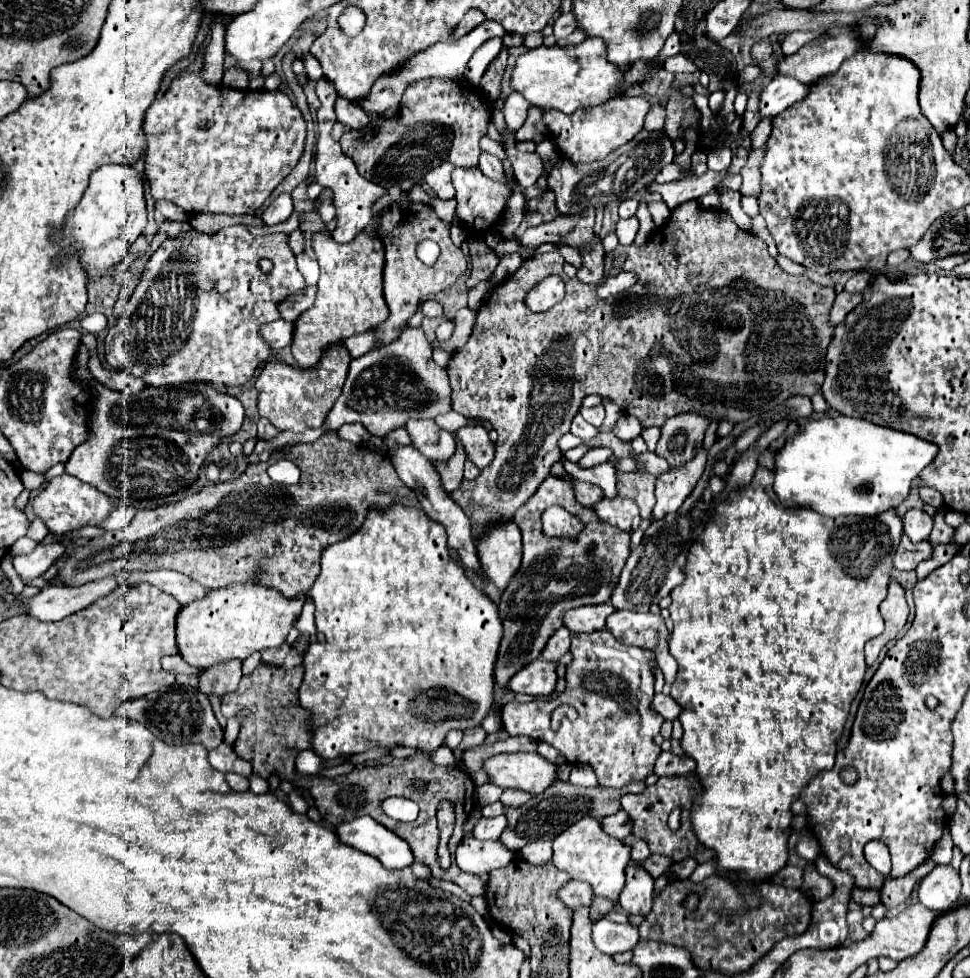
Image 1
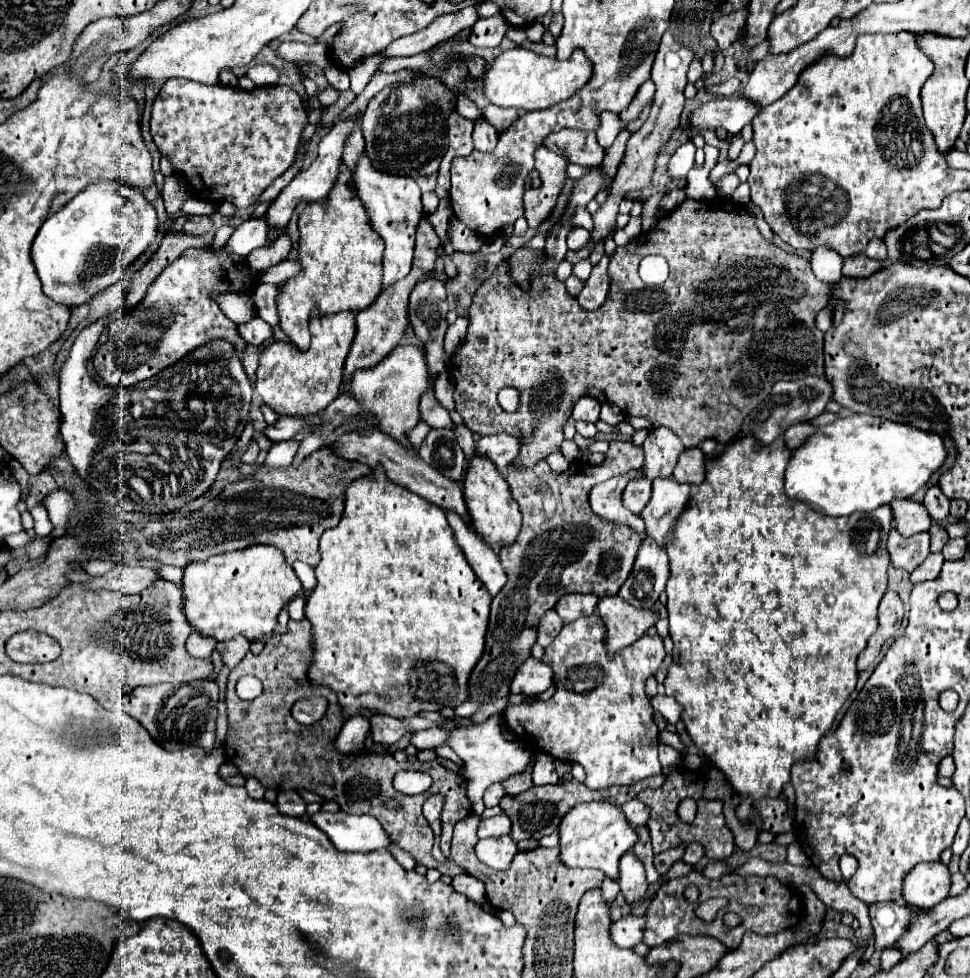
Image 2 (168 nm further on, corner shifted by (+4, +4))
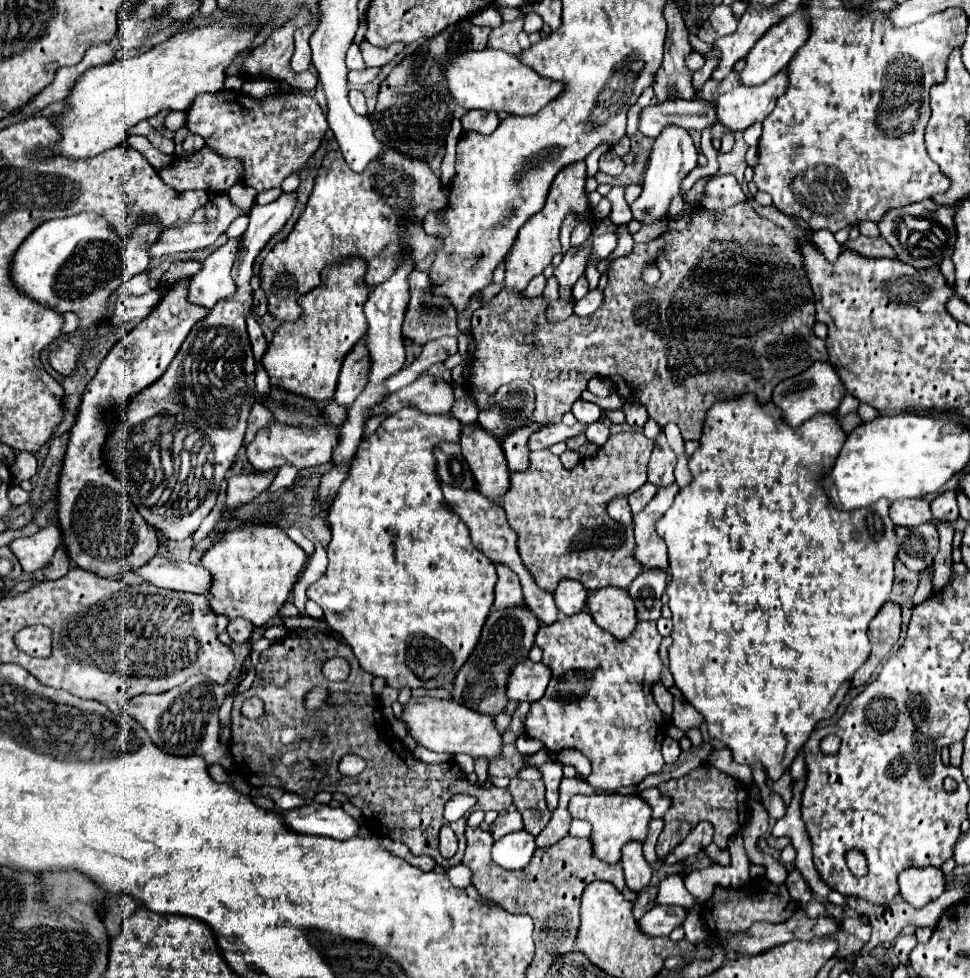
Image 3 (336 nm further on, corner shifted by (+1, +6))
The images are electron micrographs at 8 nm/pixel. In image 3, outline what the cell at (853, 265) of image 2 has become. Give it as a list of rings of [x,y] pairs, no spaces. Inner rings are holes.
[[[859,236],[859,238],[855,238],[855,240],[847,240],[843,246],[845,246],[845,248],[851,248],[851,250],[855,250],[857,254],[867,256],[867,258],[881,258],[881,256],[885,256],[885,258],[895,258],[893,248],[891,248],[891,246],[887,244],[887,240],[881,238],[881,236],[877,236],[877,238]]]

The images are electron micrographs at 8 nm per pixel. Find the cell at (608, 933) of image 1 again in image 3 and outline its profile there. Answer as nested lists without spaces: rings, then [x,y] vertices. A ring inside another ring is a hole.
[[[659,904],[639,920],[639,926],[647,936],[669,936],[685,920],[685,912],[687,908],[677,904]]]

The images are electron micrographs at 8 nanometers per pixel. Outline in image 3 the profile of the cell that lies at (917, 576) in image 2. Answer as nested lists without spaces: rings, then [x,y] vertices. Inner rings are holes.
[[[921,574],[921,578],[919,578],[919,588],[917,588],[917,592],[915,592],[913,604],[917,606],[917,604],[925,602],[931,594],[933,594],[933,592],[931,592],[931,578],[929,578],[927,574]]]

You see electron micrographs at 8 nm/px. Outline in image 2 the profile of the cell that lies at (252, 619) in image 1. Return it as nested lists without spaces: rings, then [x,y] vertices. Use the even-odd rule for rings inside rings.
[[[256,544],[244,550],[222,552],[204,562],[202,560],[190,562],[190,566],[186,566],[184,570],[182,590],[184,590],[186,622],[190,622],[190,626],[194,626],[202,636],[214,638],[216,642],[224,642],[234,636],[244,636],[248,642],[254,642],[254,640],[264,640],[270,634],[274,634],[276,624],[278,624],[278,614],[294,596],[302,592],[302,584],[296,578],[292,566],[284,562],[282,552],[278,548]]]

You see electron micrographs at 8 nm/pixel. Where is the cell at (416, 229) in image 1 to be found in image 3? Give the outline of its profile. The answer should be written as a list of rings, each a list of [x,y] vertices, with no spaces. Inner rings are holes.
[[[357,342],[353,346],[353,350],[345,356],[343,368],[339,372],[337,390],[333,394],[333,400],[337,400],[337,404],[341,404],[341,406],[353,404],[353,400],[361,394],[361,390],[367,384],[369,366],[371,366],[369,350],[365,348],[363,342]]]

